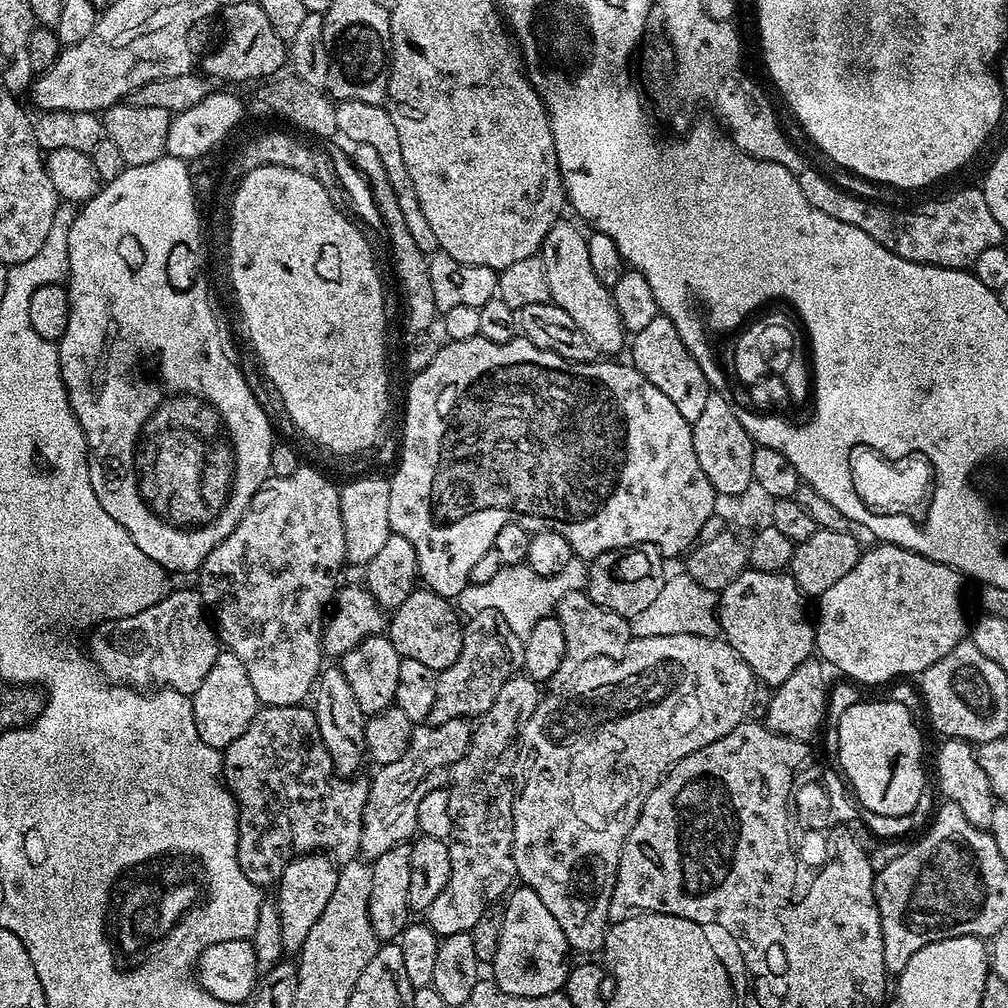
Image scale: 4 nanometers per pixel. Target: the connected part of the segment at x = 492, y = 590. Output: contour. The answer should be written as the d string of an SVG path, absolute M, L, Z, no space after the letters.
M573 558L562 571L553 576L538 574L524 562L510 564L500 568L498 574L490 578L490 582L468 583L454 598L454 603L464 618L482 614L482 610L498 610L498 614L502 614L502 618L510 622L510 630L523 638L530 630L534 630L534 622L557 611L558 605L567 597L564 596L567 592L579 593L587 585L588 577L589 565L580 558Z

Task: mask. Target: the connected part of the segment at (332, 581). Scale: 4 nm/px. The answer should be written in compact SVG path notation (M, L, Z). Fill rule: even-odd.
M301 466L297 472L289 476L269 475L268 479L264 481L264 486L258 490L258 494L254 494L252 506L246 510L246 514L240 519L240 524L234 526L232 533L218 546L214 546L214 550L205 555L204 562L198 570L198 577L200 576L198 591L204 600L205 609L214 621L221 645L227 651L233 652L242 662L242 666L246 666L246 674L250 674L250 683L254 685L254 694L260 700L261 705L304 704L307 696L309 699L310 693L315 689L317 679L322 671L320 638L325 626L324 619L338 591L336 579L339 578L343 568L346 568L346 534L342 526L340 488L332 485L322 473L315 472L308 466Z

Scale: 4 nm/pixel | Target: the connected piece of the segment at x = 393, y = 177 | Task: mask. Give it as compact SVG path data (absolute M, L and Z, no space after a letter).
M338 100L335 101L335 105L334 118L337 133L341 137L344 135L352 144L370 142L370 146L374 146L374 151L380 156L382 167L386 169L386 178L390 178L390 186L394 186L398 206L402 206L402 218L406 218L410 235L413 236L414 242L418 242L418 250L422 250L425 254L437 251L440 243L438 238L434 238L434 229L430 227L430 222L426 222L426 214L422 214L418 194L414 191L414 181L406 171L406 161L402 159L402 142L398 142L398 130L394 130L394 122L390 122L387 107L357 100Z

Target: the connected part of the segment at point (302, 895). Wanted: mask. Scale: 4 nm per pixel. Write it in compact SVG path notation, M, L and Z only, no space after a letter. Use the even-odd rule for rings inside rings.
M309 854L297 856L289 864L283 865L280 876L280 898L278 905L282 924L282 946L285 953L299 953L300 948L310 935L314 922L326 910L334 886L338 886L338 864L327 854ZM292 952L292 953L291 953Z

